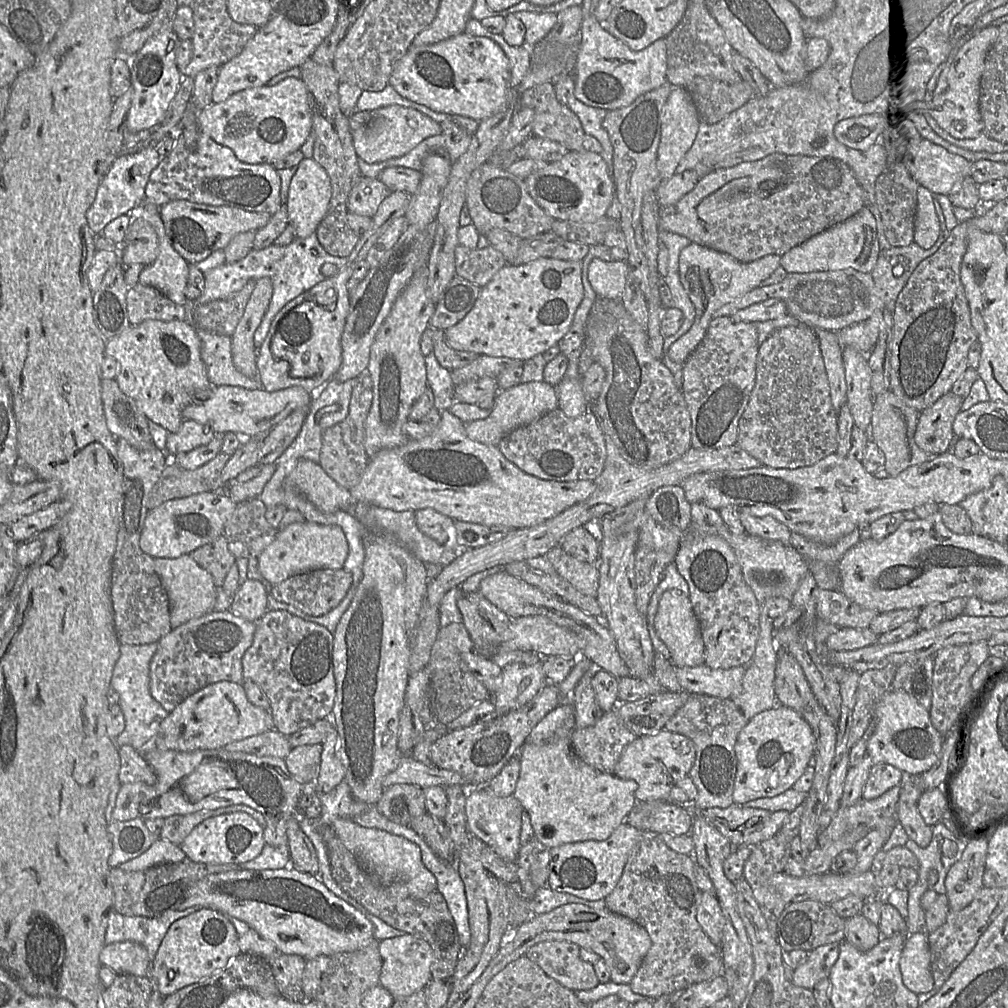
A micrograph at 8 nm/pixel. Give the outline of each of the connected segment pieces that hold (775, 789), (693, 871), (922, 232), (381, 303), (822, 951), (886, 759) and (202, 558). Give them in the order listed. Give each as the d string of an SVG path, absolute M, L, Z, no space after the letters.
M776 704L772 709L751 717L741 729L734 745L737 761L733 788L735 804L773 797L791 789L810 765L814 749L814 734L796 711Z
M649 836L632 849L619 882L604 899L606 909L644 927L651 938L651 947L629 983L631 990L636 994L656 999L683 992L694 984L724 976L721 950L709 939L696 917L702 899L702 892L697 885L697 867L693 856L675 852L658 836Z
M920 186L917 193L917 209L914 220L914 243L930 249L940 234L940 222L934 206L934 194Z
M436 220L425 229L418 229L415 226L408 225L395 245L382 256L377 265L370 267L365 278L359 281L355 289L350 292L350 309L341 338L342 363L334 375L334 379L344 382L350 379L355 379L362 373L367 372L366 370L369 364L371 346L375 337L401 291L405 288L415 271L426 264L433 244L435 228Z
M837 944L820 946L808 952L807 960L796 967L791 982L798 987L813 990L824 978L839 957Z
M902 690L886 692L874 705L874 731L867 741L867 754L874 764L887 763L905 774L922 774L942 752L943 735L933 726L929 710Z
M223 534L191 552L190 556L211 574L216 587L222 587L230 568L237 561Z

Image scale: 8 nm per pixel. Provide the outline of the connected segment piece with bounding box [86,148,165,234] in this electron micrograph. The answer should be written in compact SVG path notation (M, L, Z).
M145 148L139 152L119 156L115 159L110 170L101 181L95 200L86 213L88 225L95 234L101 234L104 227L115 218L136 212L136 209L145 202L145 186L149 175L164 157L158 154L155 148Z

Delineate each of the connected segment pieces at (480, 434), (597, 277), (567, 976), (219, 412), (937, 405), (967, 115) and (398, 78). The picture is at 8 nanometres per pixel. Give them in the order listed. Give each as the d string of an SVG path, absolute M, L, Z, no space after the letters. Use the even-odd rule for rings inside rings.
M545 382L518 384L508 390L497 393L489 417L464 424L467 435L480 443L497 446L514 430L532 424L558 408L558 396L555 386Z
M594 257L588 265L588 281L599 298L621 301L627 280L627 264Z
M557 940L540 942L532 946L525 953L525 957L536 963L547 976L573 992L590 990L600 983L593 964L580 958L580 947L574 943Z
M211 386L211 397L201 403L186 406L182 418L207 425L217 434L255 436L280 423L294 410L309 406L311 394L301 386L292 386L274 392L264 389L248 390L238 386Z
M951 391L920 413L914 440L931 456L947 452L954 443L953 422L964 398Z
M986 27L971 36L960 48L948 71L948 88L931 101L931 118L956 139L974 139L983 133L984 124L979 108L981 79L987 55L998 37L998 27Z
M465 32L435 44L410 46L396 62L390 85L404 98L433 111L483 121L510 102L511 64L503 49L487 37Z

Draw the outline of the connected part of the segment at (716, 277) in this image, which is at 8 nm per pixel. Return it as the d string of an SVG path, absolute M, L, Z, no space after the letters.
M691 242L688 246L683 248L679 254L679 276L681 284L695 307L696 316L690 330L669 346L665 356L676 363L684 364L705 336L713 318L713 313L723 305L730 303L759 287L761 282L768 278L780 266L781 257L779 255L766 255L753 262L743 263L727 253L713 250L695 242Z

